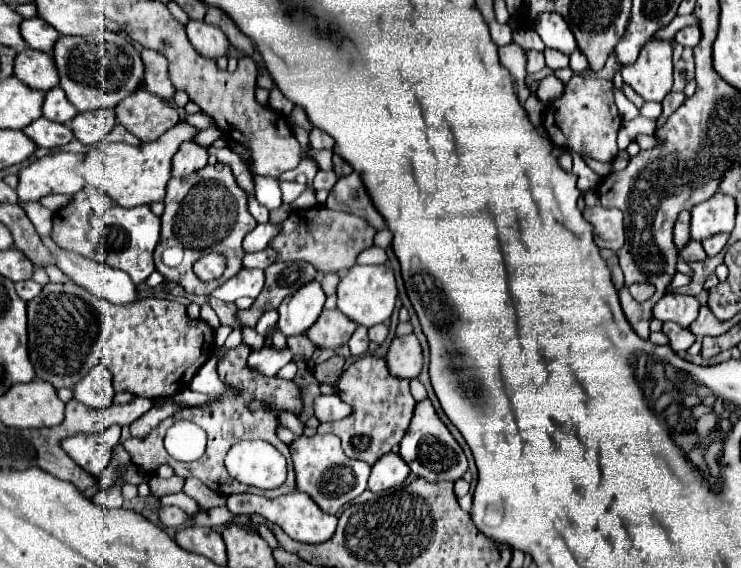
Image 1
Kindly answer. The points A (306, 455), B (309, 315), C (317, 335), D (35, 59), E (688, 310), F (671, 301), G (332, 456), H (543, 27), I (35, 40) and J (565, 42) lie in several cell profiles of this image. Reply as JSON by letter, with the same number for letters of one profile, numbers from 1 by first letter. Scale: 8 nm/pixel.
{"A":1,"B":2,"C":3,"D":4,"E":5,"F":5,"G":1,"H":6,"I":7,"J":6}

